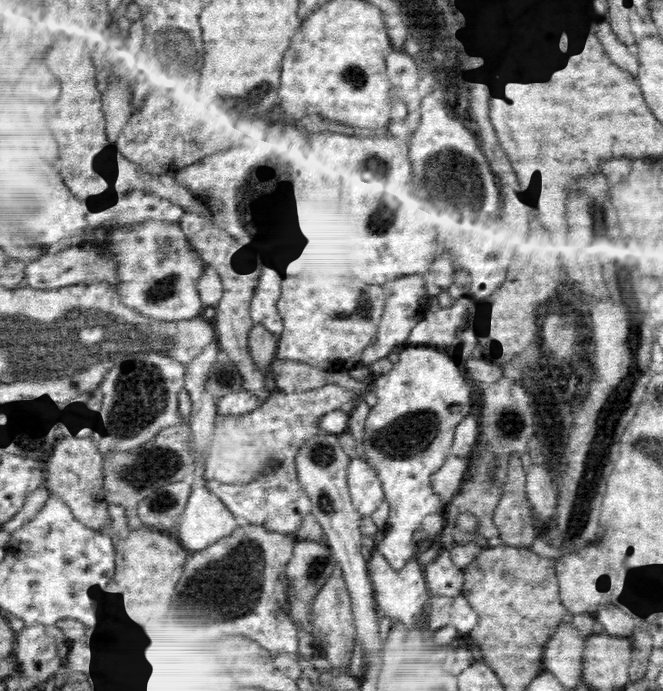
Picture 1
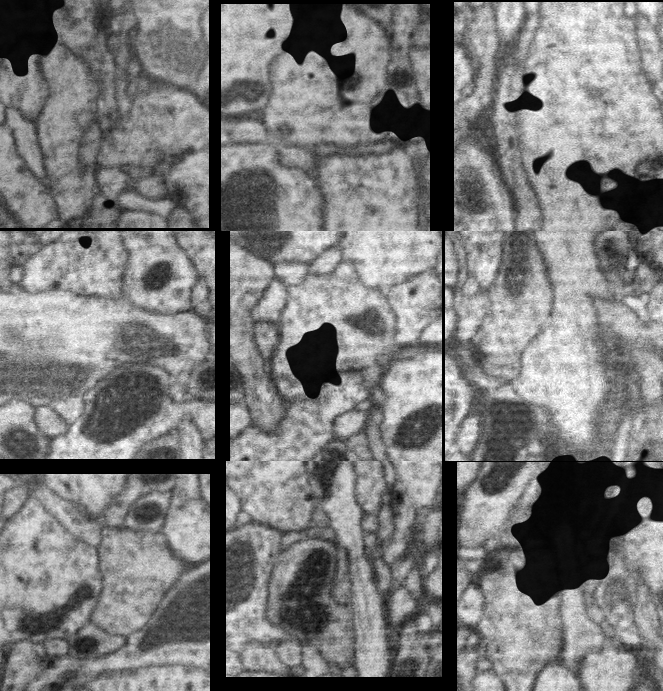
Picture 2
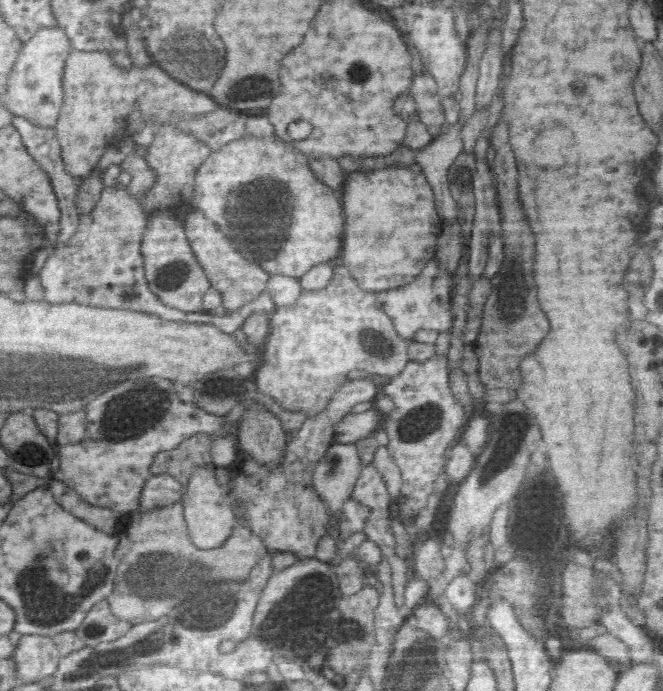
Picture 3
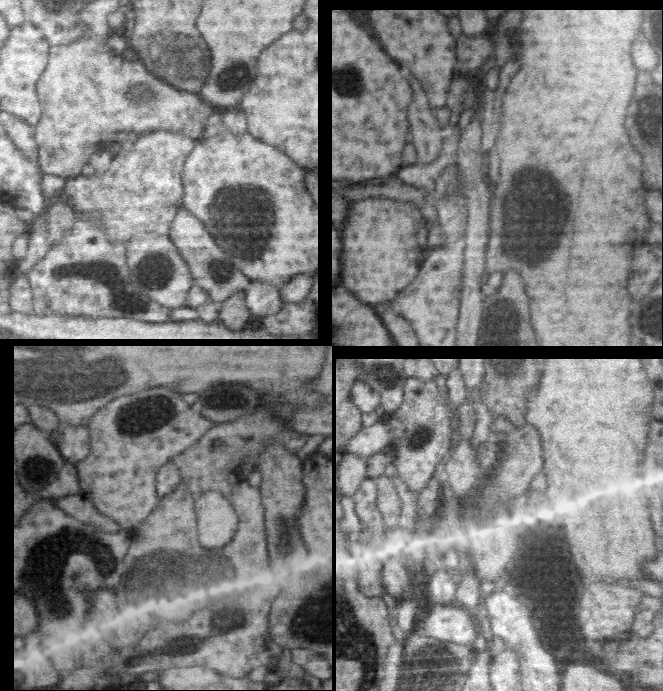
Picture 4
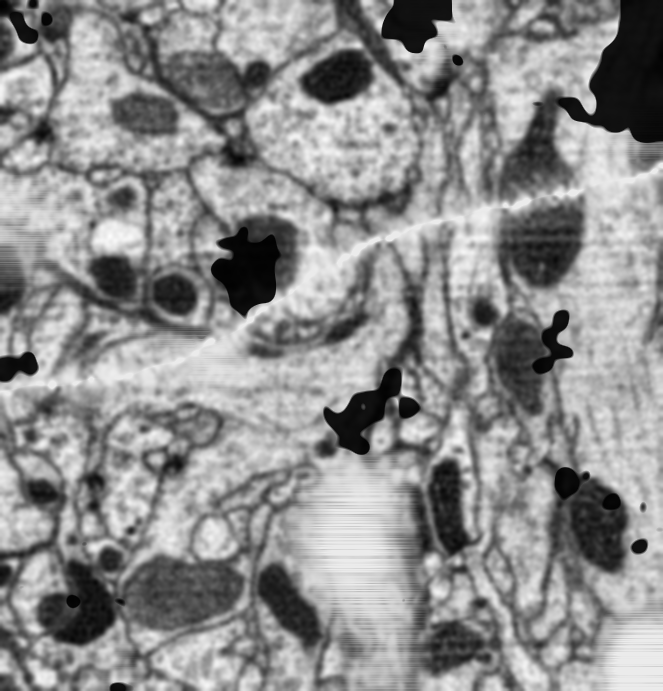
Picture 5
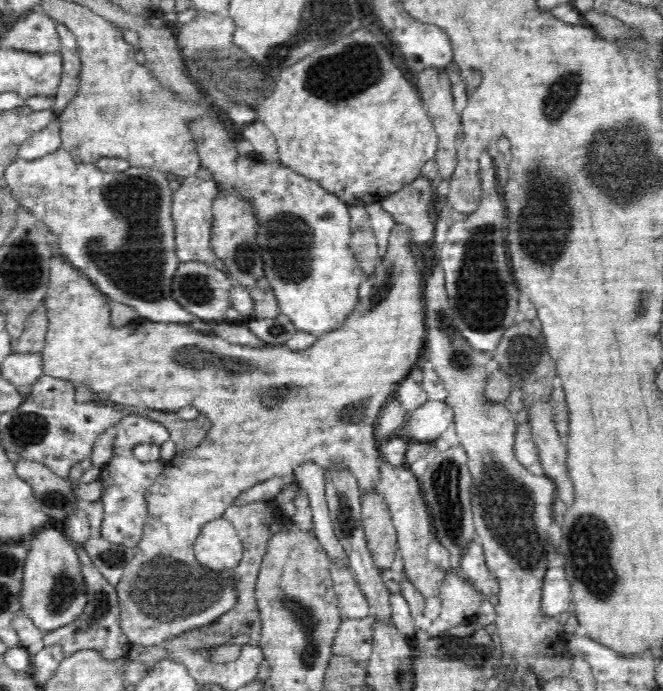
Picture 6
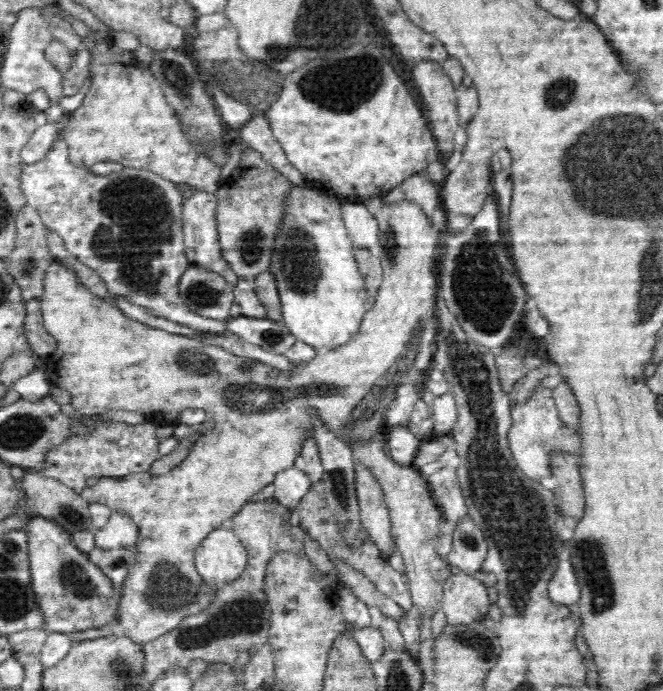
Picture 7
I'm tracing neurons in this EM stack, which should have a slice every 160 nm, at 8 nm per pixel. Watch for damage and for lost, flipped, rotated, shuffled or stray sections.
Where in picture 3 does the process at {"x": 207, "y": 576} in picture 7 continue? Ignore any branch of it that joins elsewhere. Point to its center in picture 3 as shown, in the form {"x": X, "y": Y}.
{"x": 210, "y": 518}

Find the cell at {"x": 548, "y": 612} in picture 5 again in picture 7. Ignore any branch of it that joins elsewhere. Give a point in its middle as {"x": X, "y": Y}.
{"x": 565, "y": 589}

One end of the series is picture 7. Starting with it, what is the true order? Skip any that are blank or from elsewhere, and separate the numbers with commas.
7, 6, 5, 4, 3, 2, 1

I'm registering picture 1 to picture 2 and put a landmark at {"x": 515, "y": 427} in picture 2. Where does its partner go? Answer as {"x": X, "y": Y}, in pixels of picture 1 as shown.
{"x": 519, "y": 429}

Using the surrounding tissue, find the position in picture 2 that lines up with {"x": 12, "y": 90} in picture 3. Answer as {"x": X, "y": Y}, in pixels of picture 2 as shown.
{"x": 0, "y": 87}

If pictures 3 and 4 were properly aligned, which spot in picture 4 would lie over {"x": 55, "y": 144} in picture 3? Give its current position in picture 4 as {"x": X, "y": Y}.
{"x": 33, "y": 140}

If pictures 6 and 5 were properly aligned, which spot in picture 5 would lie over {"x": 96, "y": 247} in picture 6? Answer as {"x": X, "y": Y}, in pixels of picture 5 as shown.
{"x": 83, "y": 257}

